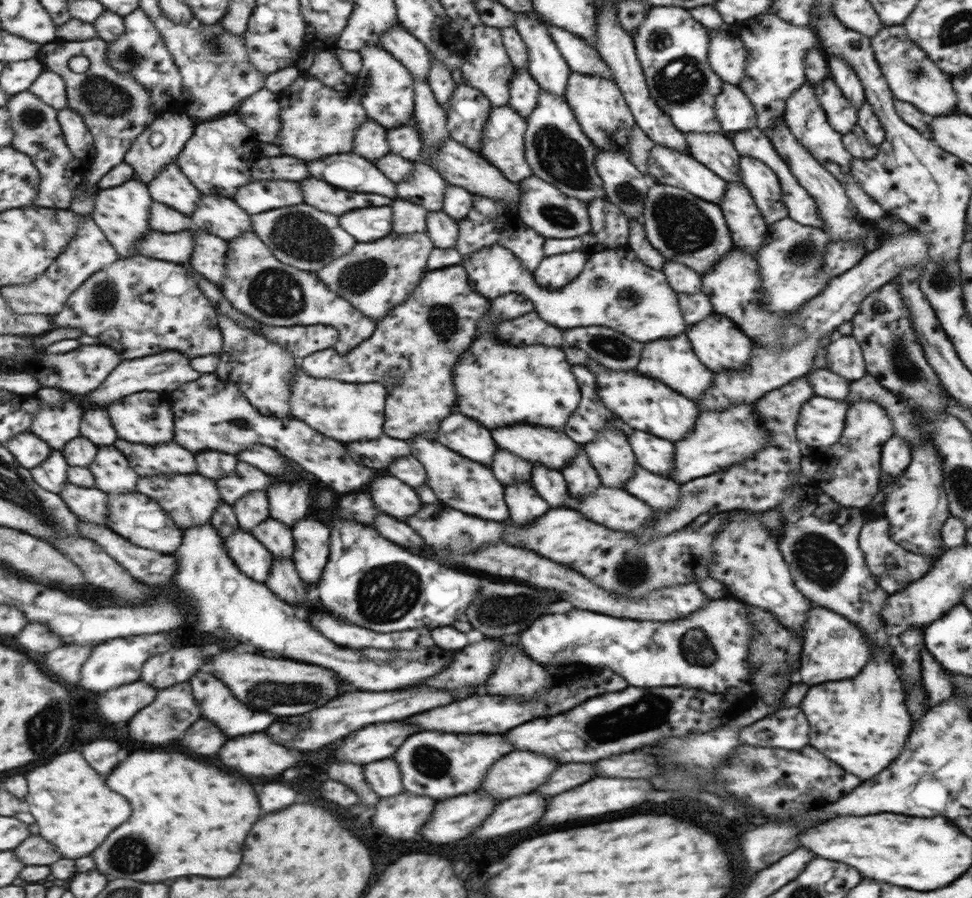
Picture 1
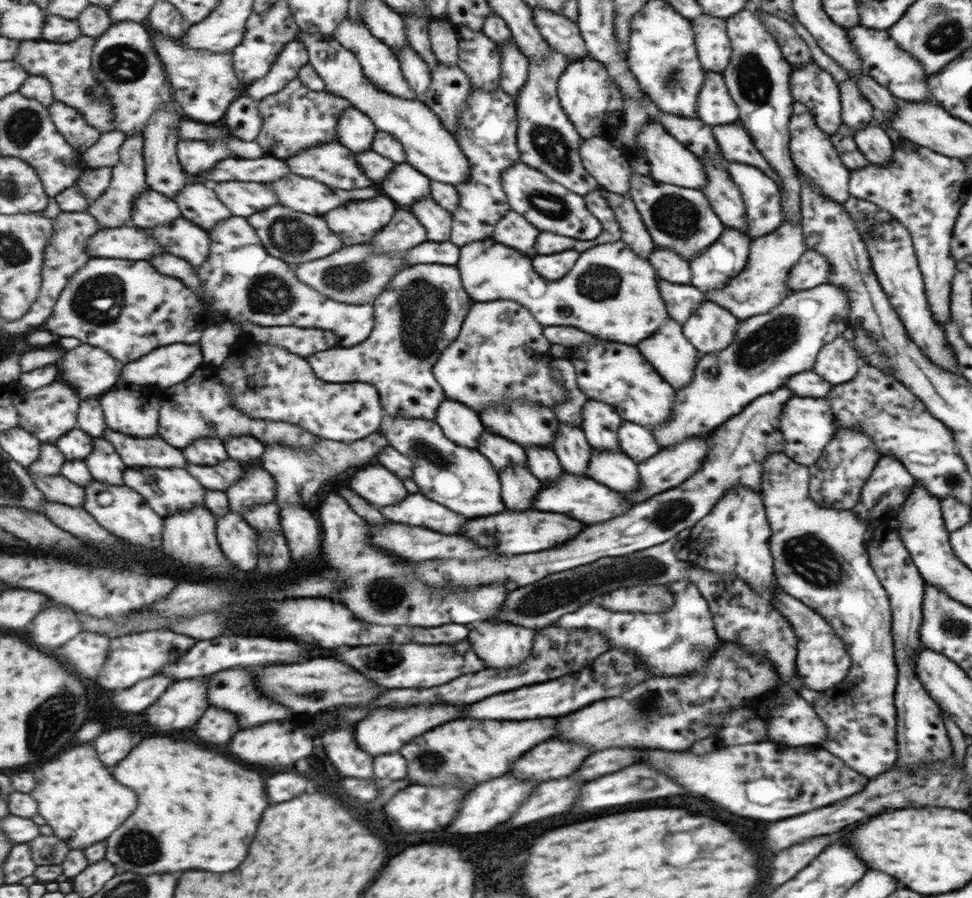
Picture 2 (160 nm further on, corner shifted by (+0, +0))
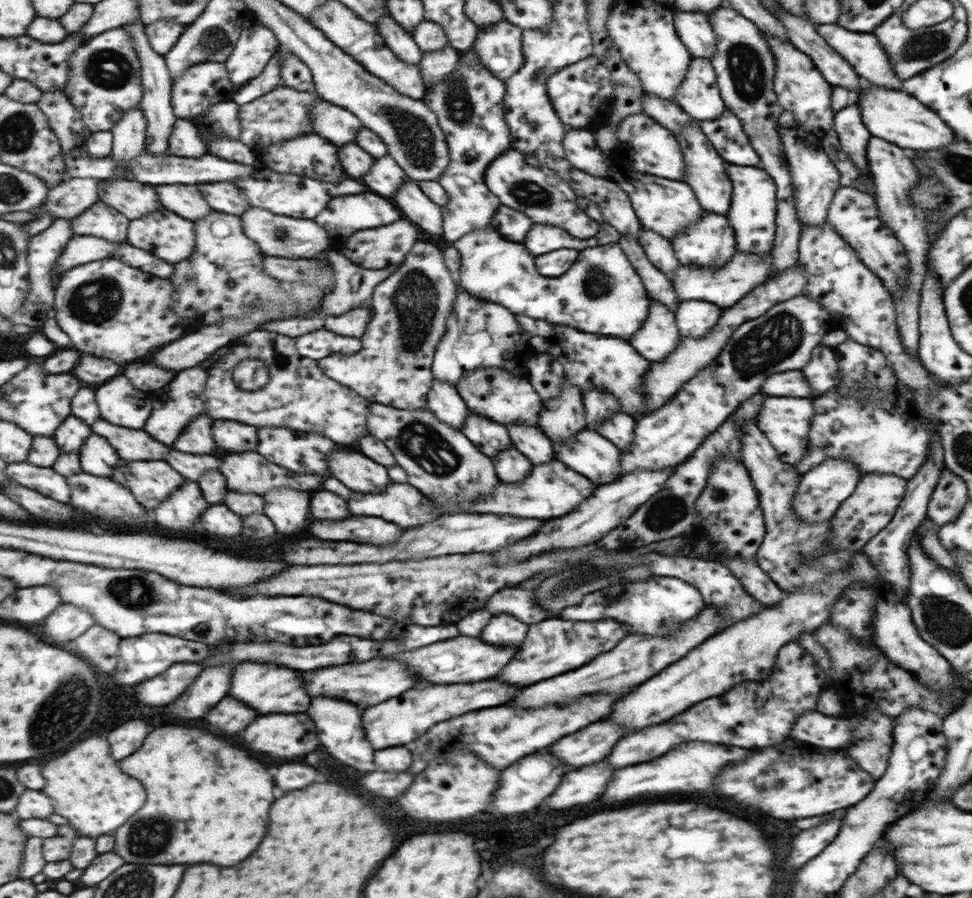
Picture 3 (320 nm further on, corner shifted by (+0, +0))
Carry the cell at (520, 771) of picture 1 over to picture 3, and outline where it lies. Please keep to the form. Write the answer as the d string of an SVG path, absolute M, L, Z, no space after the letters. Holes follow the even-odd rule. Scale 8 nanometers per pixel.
M605 720L605 722L595 722L593 726L585 726L585 730L569 734L569 738L561 738L561 742L549 746L549 752L563 764L579 768L603 760L619 738L621 738L621 728Z

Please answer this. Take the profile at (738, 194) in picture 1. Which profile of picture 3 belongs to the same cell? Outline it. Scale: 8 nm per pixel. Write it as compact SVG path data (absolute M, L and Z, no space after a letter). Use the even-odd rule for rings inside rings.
M693 121L684 127L677 138L681 138L681 146L685 146L685 162L689 162L689 170L685 170L685 178L681 177L681 181L688 183L694 191L703 212L725 216L732 204L732 183L727 175L727 163L700 131L699 122Z

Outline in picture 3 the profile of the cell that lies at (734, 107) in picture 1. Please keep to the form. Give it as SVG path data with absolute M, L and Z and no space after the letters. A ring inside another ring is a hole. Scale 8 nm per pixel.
M691 58L688 74L678 89L677 106L697 122L715 120L725 112L709 60Z

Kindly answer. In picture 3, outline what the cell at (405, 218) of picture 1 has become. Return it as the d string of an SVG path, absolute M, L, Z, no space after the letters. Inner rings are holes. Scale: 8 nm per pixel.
M401 218L387 226L360 230L359 232L353 233L351 238L346 240L341 251L357 266L381 270L391 265L397 265L404 260L404 257L410 252L412 246L418 240L417 236L419 234L417 234L415 228L415 223Z

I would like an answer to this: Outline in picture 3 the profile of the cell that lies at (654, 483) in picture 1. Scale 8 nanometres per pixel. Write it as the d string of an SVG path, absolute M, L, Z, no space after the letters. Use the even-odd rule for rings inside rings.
M581 429L579 433L575 434L575 438L571 442L551 441L551 448L555 459L563 462L565 466L577 470L579 474L585 475L595 484L610 483L623 475L620 474L620 466L618 465L620 450L593 429Z

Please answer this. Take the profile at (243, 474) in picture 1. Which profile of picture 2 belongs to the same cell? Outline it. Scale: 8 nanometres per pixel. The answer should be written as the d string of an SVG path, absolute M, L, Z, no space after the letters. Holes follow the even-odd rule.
M236 460L221 462L221 466L188 464L186 469L207 490L220 490L225 492L247 473L247 467L241 466Z

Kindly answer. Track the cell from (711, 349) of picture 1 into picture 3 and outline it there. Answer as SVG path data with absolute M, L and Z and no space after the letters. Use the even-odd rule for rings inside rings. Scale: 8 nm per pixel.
M704 300L681 301L674 312L674 321L681 338L701 338L717 322L722 309Z

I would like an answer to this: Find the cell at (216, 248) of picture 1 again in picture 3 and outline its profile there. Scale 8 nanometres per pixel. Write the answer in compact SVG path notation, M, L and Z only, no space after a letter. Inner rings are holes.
M159 208L147 214L145 218L130 221L127 242L158 256L161 260L175 264L189 258L195 252L196 224L195 221L183 218L167 208Z

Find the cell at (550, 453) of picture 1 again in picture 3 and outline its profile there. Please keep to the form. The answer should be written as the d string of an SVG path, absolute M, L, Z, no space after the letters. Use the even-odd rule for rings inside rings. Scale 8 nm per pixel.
M502 368L475 369L459 380L456 390L464 399L468 410L476 415L488 418L493 422L509 425L537 425L538 414L542 407L541 398L525 378L512 377L512 374Z

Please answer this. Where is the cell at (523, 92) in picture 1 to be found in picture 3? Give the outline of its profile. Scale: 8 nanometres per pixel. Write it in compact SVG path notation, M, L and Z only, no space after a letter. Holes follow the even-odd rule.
M505 20L478 27L471 47L484 69L504 81L519 72L524 62L521 29Z

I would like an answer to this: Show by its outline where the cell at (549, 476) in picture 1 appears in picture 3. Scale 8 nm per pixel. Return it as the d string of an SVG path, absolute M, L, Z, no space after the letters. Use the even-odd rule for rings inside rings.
M518 425L506 426L508 437L512 442L511 446L515 447L529 462L533 464L543 464L555 459L549 440L537 425Z

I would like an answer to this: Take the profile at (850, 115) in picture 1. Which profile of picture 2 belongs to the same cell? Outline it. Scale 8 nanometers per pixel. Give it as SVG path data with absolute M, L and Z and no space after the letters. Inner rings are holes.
M815 63L792 66L790 80L792 98L812 112L816 125L832 136L843 124L839 86L827 71Z

